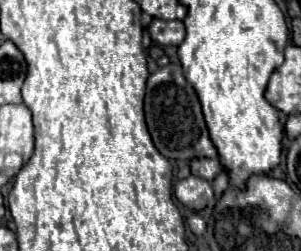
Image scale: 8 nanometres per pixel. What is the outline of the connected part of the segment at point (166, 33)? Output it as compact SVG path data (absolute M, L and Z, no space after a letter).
M152 20L150 24L150 36L162 46L180 46L186 36L186 28L182 20Z

